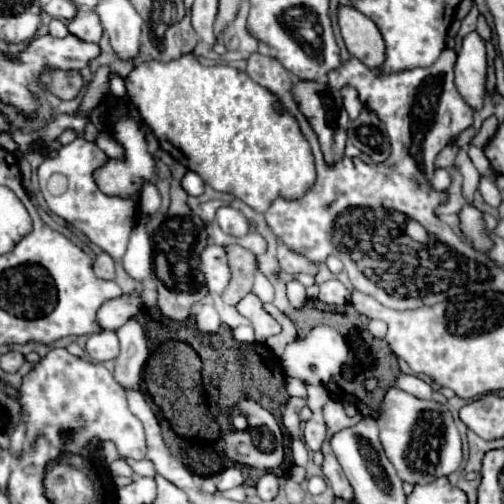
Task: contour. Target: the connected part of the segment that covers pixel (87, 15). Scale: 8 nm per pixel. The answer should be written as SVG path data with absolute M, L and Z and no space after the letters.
M79 10L77 18L67 24L69 34L77 36L83 42L99 42L103 28L95 10Z

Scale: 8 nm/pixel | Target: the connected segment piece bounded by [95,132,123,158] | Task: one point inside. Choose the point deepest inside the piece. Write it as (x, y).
(105, 142)

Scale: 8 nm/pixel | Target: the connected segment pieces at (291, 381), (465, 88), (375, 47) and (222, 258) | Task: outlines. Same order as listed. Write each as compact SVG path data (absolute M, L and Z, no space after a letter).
M287 378L285 382L285 388L291 396L307 396L307 390L305 390L305 384L299 382L297 378Z
M477 32L463 38L455 64L455 86L471 108L481 108L485 96L485 40Z
M339 6L339 30L351 56L365 62L369 68L379 68L385 60L385 42L381 32L355 6Z
M205 246L199 254L201 272L205 276L207 290L215 290L217 294L225 290L229 282L229 266L227 266L227 254L223 246Z

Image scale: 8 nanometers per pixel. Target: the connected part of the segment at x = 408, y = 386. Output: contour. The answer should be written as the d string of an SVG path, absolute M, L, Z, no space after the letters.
M401 374L401 378L397 380L397 388L401 388L403 392L409 392L411 396L423 398L423 400L431 400L431 396L433 396L433 390L429 384L425 384L423 380L419 380L415 376L407 376L407 374Z

